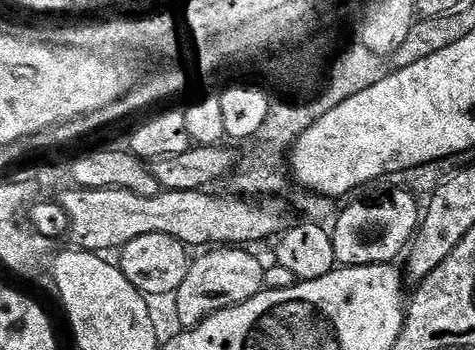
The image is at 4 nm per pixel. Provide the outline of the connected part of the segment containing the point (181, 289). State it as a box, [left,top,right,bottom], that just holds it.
[178,249,266,329]

